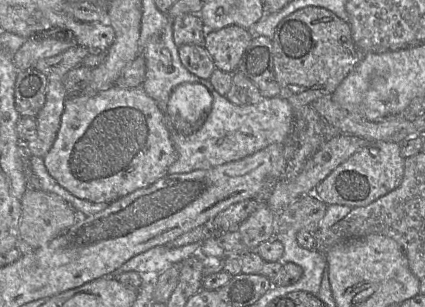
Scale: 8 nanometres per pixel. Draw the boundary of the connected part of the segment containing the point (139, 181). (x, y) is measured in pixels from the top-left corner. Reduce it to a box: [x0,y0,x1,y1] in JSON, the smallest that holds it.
[43,85,177,203]

